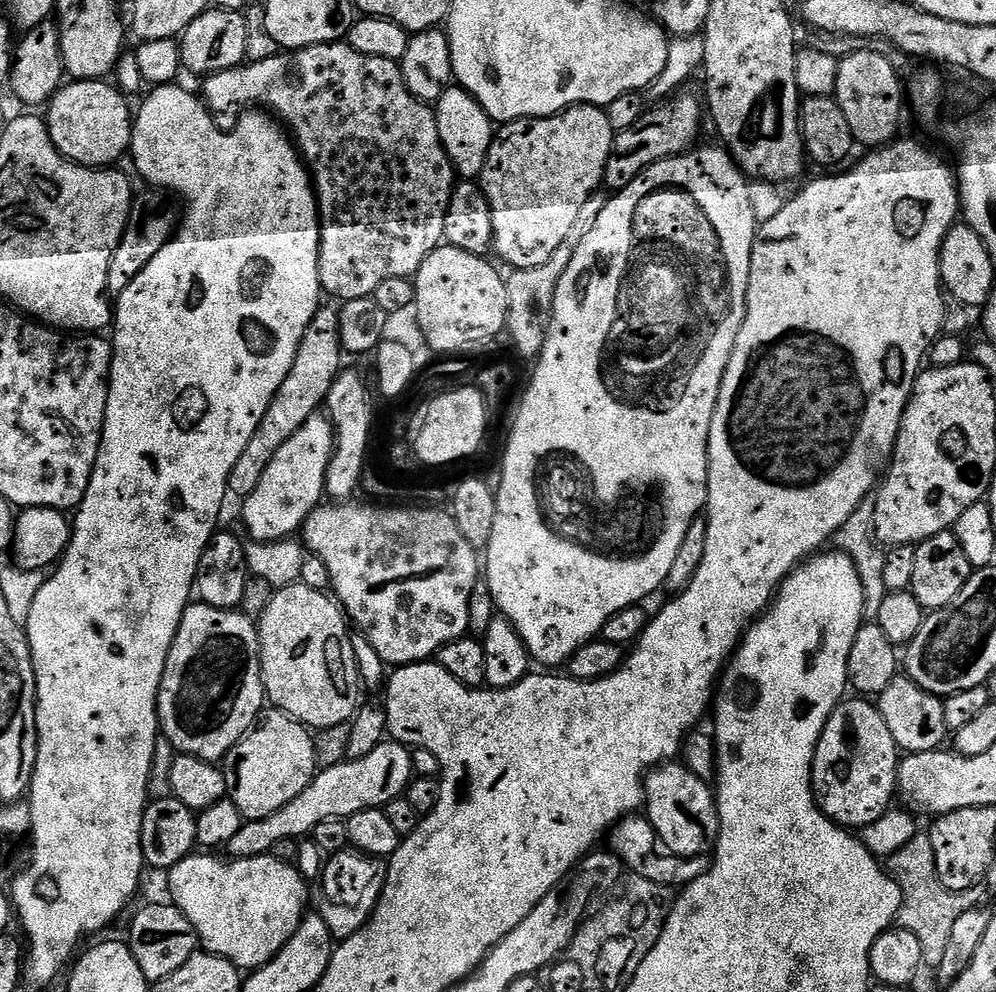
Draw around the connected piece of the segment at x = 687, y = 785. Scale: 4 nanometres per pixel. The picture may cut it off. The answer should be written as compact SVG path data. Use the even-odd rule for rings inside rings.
M668 762L649 771L644 781L643 807L646 809L646 819L654 826L657 841L671 855L683 858L715 853L720 837L720 815L716 809L715 791L709 781L694 778L694 774L690 774L683 763Z

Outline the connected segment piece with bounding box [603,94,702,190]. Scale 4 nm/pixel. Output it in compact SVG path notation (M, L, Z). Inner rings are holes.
M676 94L671 98L663 101L653 110L645 111L644 117L638 122L634 122L634 126L630 126L630 130L619 133L614 140L614 150L610 154L610 158L606 162L606 170L604 171L603 183L609 189L619 190L627 186L635 176L647 172L651 164L656 164L660 160L667 160L669 156L683 156L697 143L696 135L700 132L700 108L702 112L702 104L695 100L692 96L680 96L684 94Z

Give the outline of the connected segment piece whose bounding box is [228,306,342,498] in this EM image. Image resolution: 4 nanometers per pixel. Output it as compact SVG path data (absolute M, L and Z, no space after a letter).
M321 307L298 346L298 354L294 358L294 366L290 366L290 374L286 374L286 382L282 382L282 386L274 394L258 430L254 430L254 438L250 438L246 450L242 450L242 458L234 462L234 470L230 470L228 491L233 497L243 498L254 494L254 486L262 482L262 474L266 474L266 466L270 466L278 449L295 432L302 430L310 417L317 415L325 407L330 386L334 386L342 371L340 356L342 357L340 313L335 307Z

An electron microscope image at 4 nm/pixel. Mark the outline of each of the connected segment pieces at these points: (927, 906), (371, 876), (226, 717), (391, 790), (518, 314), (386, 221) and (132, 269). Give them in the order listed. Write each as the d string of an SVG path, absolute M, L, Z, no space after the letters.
M926 834L910 838L910 842L902 846L902 850L887 857L886 868L902 890L899 927L910 930L910 934L914 934L918 942L922 942L923 967L940 969L954 922L958 922L958 918L962 918L962 914L970 906L970 900L967 900L969 897L942 886L934 862L934 846Z
M355 850L337 852L323 865L323 873L318 880L318 913L329 927L333 941L339 942L350 938L364 928L364 923L370 919L380 900L387 877L388 866L381 857L367 856L366 853Z
M199 602L189 603L188 609L184 611L182 622L178 626L178 634L174 638L170 654L166 658L166 670L162 674L160 697L156 703L158 728L162 733L163 739L169 740L177 753L193 756L194 758L202 758L203 760L220 762L228 755L230 749L236 747L236 744L242 737L248 735L248 733L252 731L257 721L261 719L265 708L266 697L264 695L264 679L260 673L260 633L257 625L254 623L253 617L246 616L239 610L215 608L209 604L201 604Z
M383 742L371 750L366 757L357 760L344 760L338 766L320 768L312 781L282 810L270 814L270 818L245 820L244 824L230 838L226 849L229 857L241 860L255 856L267 856L278 842L286 839L299 841L311 837L314 826L327 820L347 821L348 817L362 810L378 808L383 810L391 800L401 799L407 793L409 784L414 779L412 771L412 753L409 745L395 742Z
M597 190L594 195L582 205L582 210L578 210L578 218L574 226L570 226L570 234L550 254L547 262L542 262L542 266L533 268L517 268L509 271L506 276L506 336L512 339L512 344L516 347L516 352L524 360L535 361L540 355L542 346L548 337L548 327L552 321L552 311L554 310L554 294L558 290L558 282L562 274L566 274L566 266L570 266L570 258L574 258L574 250L578 250L578 242L586 238L586 234L598 222L598 214L606 210L606 202L610 199L609 193L604 190Z
M337 42L335 44L319 44L318 46L310 46L309 48L302 48L293 51L291 54L276 54L280 56L268 56L265 60L256 60L245 62L238 68L231 68L230 70L222 70L216 72L212 76L203 77L202 84L204 84L204 92L202 91L203 99L206 101L209 109L213 113L228 112L231 108L240 108L239 110L252 110L259 106L261 109L267 110L269 113L275 114L282 121L283 127L294 137L294 143L311 175L313 185L316 190L316 206L320 212L320 265L318 266L318 274L320 275L320 287L325 297L333 296L336 302L343 302L346 300L353 300L354 298L366 298L367 296L375 297L378 286L382 286L382 282L386 282L386 278L412 278L415 277L417 270L422 266L422 262L426 262L426 258L435 248L441 247L444 244L444 226L446 224L446 210L450 206L450 198L452 191L455 190L458 177L456 169L453 168L450 158L446 154L446 150L442 146L442 138L438 134L438 122L436 121L436 114L431 103L420 100L414 94L410 94L410 90L404 81L404 75L400 69L399 63L390 58L374 58L362 54L358 50L354 50L346 42Z
M145 190L132 201L132 209L126 222L126 230L110 258L110 270L108 271L108 291L109 297L115 298L150 266L150 258L166 246L166 242L172 239L178 227L178 208L172 205L173 197L160 190Z

